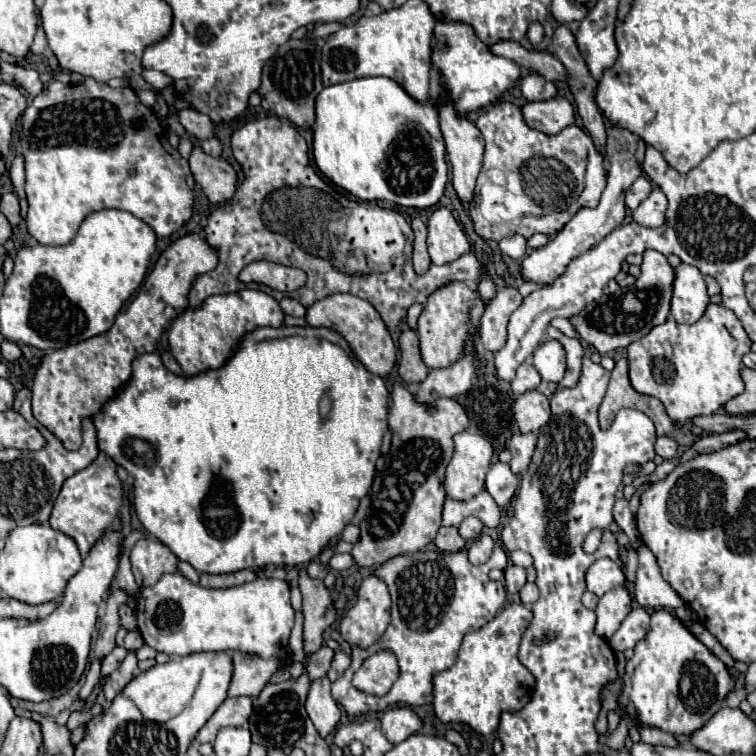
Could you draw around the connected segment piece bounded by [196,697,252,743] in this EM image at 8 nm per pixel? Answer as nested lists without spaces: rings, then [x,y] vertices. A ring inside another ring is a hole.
[[[228,697],[216,713],[206,721],[206,725],[198,731],[196,741],[198,743],[212,743],[216,739],[216,731],[220,727],[238,727],[248,721],[252,713],[252,699],[250,697]]]

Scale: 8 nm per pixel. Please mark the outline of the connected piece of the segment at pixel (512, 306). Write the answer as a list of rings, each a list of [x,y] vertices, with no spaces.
[[[502,287],[496,297],[492,299],[492,303],[484,309],[484,315],[480,319],[480,343],[486,351],[500,351],[500,347],[504,347],[506,343],[506,325],[508,325],[508,317],[512,315],[512,311],[516,311],[516,307],[522,303],[522,297],[518,293],[518,289],[514,287]]]

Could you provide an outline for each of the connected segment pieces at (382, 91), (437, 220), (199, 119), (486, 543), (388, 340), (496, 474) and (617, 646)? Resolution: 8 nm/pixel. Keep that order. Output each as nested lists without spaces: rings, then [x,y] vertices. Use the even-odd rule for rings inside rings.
[[[364,77],[324,87],[316,97],[314,163],[338,187],[362,201],[390,201],[404,207],[426,209],[436,205],[444,193],[448,167],[446,151],[438,125],[438,103],[420,103],[412,99],[402,85],[388,77]]]
[[[438,207],[428,217],[428,253],[432,263],[448,263],[452,259],[458,259],[460,255],[470,251],[470,243],[458,225],[458,221],[452,217],[450,209]]]
[[[182,109],[180,111],[180,123],[194,139],[210,139],[214,135],[214,123],[208,115],[196,111],[196,109]]]
[[[480,535],[472,541],[472,545],[468,547],[468,557],[470,557],[470,563],[472,565],[482,565],[490,559],[492,555],[492,547],[494,547],[494,541],[490,535]]]
[[[332,293],[306,309],[306,321],[312,327],[332,327],[334,331],[340,331],[340,335],[344,335],[344,339],[350,343],[354,355],[370,373],[378,377],[388,377],[388,373],[392,371],[396,363],[394,341],[378,311],[368,301],[354,297],[350,293]]]
[[[494,463],[486,475],[486,491],[494,497],[494,501],[504,507],[510,503],[514,491],[516,491],[518,479],[516,475],[510,471],[510,467],[506,463]]]
[[[634,607],[626,619],[622,621],[620,629],[612,635],[610,639],[610,647],[614,651],[626,651],[626,649],[634,649],[634,645],[644,639],[644,635],[648,633],[648,623],[650,623],[650,615],[646,613],[646,609],[642,607]]]

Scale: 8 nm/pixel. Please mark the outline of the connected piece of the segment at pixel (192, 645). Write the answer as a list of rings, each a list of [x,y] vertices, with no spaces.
[[[180,573],[162,575],[152,587],[142,587],[136,597],[138,631],[146,645],[168,655],[192,655],[198,651],[248,651],[252,655],[286,657],[282,645],[294,625],[290,587],[286,581],[256,577],[250,583],[228,589],[206,589]]]

